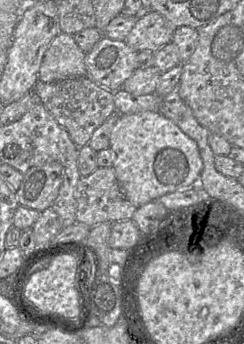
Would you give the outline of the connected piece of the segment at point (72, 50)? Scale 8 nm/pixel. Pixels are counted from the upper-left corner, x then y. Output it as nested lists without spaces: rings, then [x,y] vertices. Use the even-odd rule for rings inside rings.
[[[60,32],[46,50],[38,73],[38,80],[55,82],[69,77],[87,76],[85,65],[86,53],[82,51],[74,40],[73,35]]]

